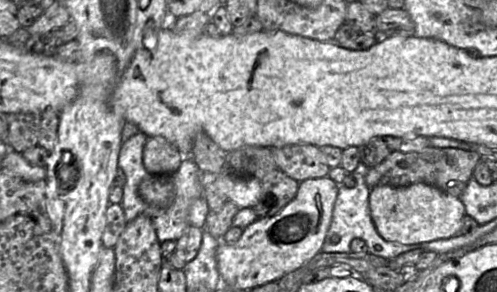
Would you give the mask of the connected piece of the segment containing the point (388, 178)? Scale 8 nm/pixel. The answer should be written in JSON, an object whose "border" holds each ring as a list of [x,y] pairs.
{"border":[[[429,146],[422,151],[409,153],[393,151],[380,164],[369,168],[366,184],[372,189],[377,186],[406,187],[415,183],[425,183],[459,198],[473,177],[473,170],[480,159],[481,156],[474,151],[457,148]]]}

